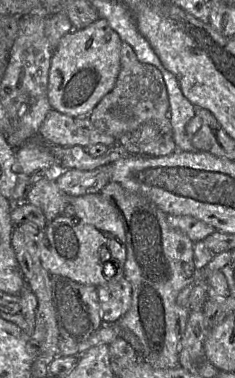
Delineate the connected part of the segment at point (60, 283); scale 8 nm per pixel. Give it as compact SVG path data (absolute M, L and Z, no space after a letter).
M51 275L50 278L60 339L75 343L87 340L103 323L97 287L80 284L60 275Z

